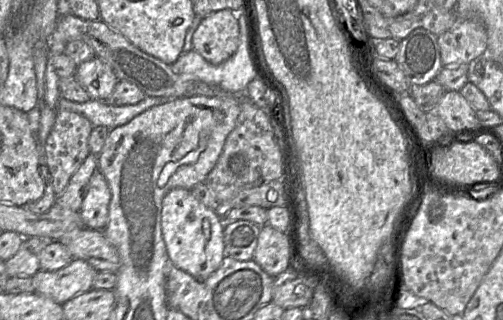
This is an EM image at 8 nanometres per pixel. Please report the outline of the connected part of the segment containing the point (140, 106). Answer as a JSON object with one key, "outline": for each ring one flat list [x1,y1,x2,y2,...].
{"outline":[[60,96,56,109,78,113,87,118,93,127,105,126,113,129,128,123,151,107,163,104,169,100,172,99,146,96,135,105,113,106,107,101,89,100,84,103,77,103]]}

